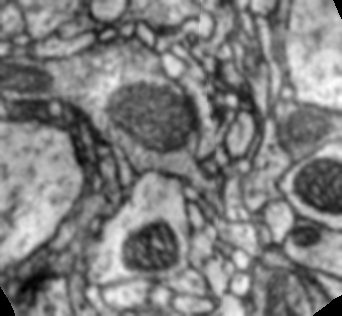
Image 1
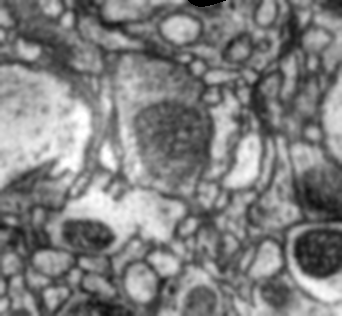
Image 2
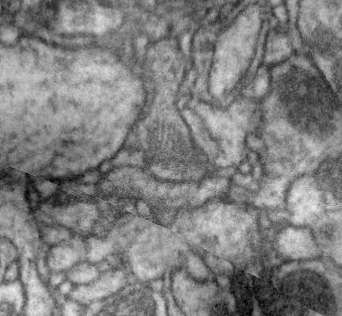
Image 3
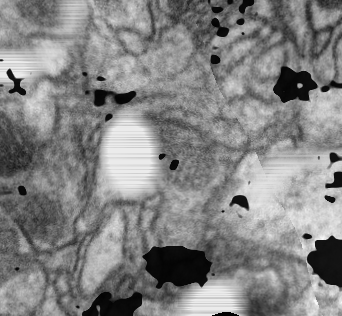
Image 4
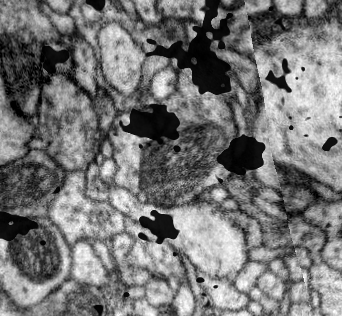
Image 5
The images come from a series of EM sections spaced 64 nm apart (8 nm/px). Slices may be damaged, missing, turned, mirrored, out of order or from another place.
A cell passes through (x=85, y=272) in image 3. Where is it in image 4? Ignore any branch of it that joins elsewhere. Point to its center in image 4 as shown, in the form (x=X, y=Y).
(x=248, y=45)

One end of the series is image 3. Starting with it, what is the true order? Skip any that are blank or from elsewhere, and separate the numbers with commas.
3, 4, 5, 2, 1

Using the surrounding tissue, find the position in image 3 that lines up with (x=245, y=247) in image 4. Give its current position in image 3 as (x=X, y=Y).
(x=101, y=56)

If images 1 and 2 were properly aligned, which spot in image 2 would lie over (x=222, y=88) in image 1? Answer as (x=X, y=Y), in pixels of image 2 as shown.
(x=250, y=99)

